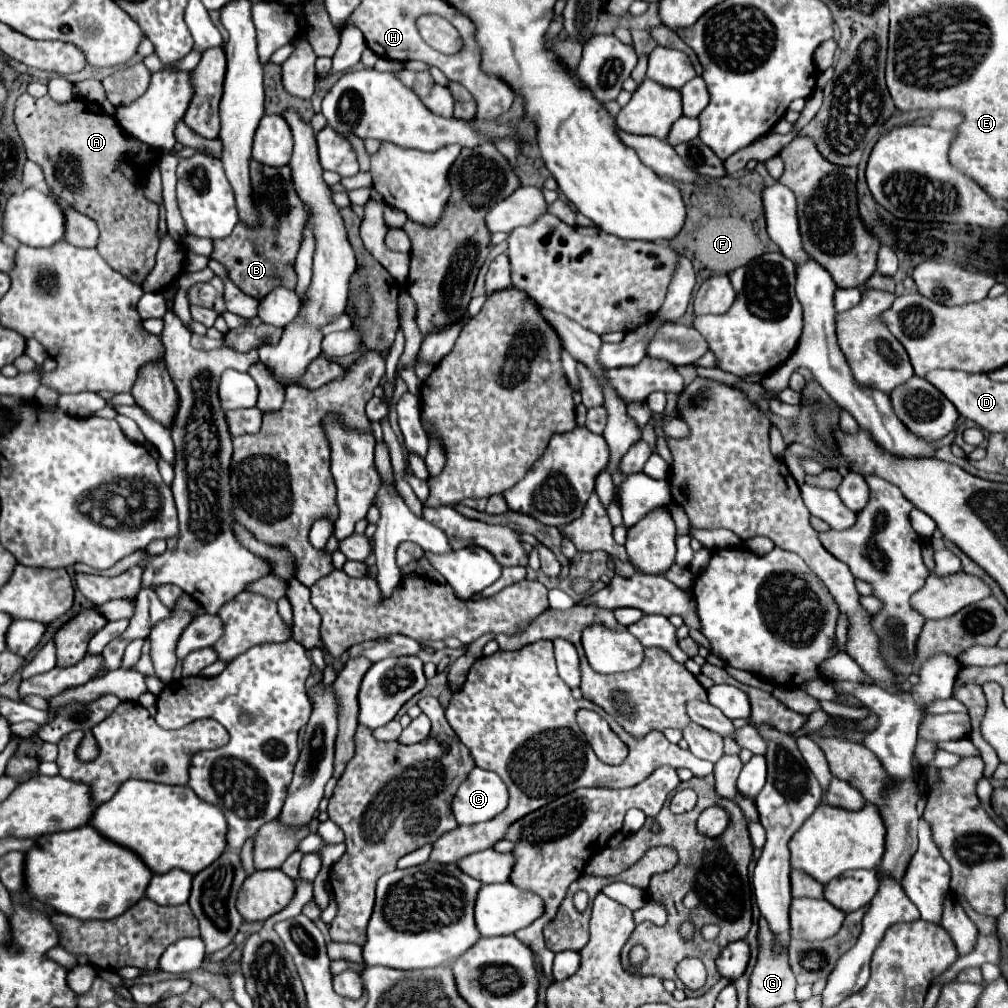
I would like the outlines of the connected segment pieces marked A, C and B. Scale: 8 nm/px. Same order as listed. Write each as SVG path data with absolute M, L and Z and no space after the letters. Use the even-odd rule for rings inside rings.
M22 94L16 100L14 120L28 160L42 166L50 190L98 224L100 240L96 250L106 264L122 276L142 284L144 276L154 268L158 250L158 206L142 196L142 186L138 182L128 182L118 170L112 170L112 162L116 164L130 158L130 162L138 164L146 158L148 170L158 164L162 154L142 142L126 144L120 124L104 114L98 104L84 98L58 104L50 96L32 98L30 94Z
M474 768L452 800L458 824L478 824L494 818L508 804L506 784L496 772Z
M256 160L250 162L250 184L252 184L252 200L258 214L258 226L244 228L244 222L240 220L230 236L212 240L214 250L210 254L210 260L220 262L226 266L228 278L248 296L262 300L268 292L272 292L278 286L284 286L288 290L296 288L298 276L294 272L294 260L302 244L302 232L308 224L308 212L304 208L304 202L294 190L292 184L292 170L290 166L264 166Z

